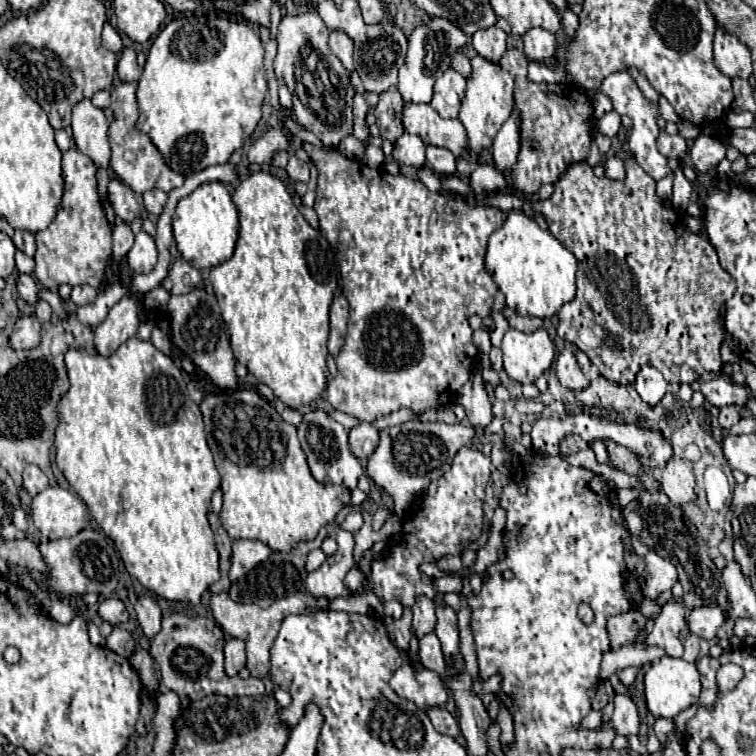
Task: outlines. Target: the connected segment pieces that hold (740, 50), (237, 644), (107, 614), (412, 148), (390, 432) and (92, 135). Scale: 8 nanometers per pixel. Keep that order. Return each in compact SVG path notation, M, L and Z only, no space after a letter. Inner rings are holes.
M717 29L715 41L713 41L713 55L715 65L727 75L727 77L743 77L747 79L753 71L751 67L751 51L745 43L741 43L735 35L727 33L725 29Z
M231 639L225 645L225 675L233 677L245 667L245 643L241 639Z
M117 597L101 601L99 603L99 615L101 615L103 621L111 623L113 627L119 625L119 623L127 623L129 621L129 613L127 613L125 605Z
M403 133L403 135L395 141L393 157L395 157L399 163L403 163L403 165L423 167L423 165L425 165L425 143L421 141L419 135Z
M407 421L381 431L381 441L367 461L367 475L393 499L395 513L403 517L413 503L427 491L433 479L439 479L445 467L451 467L455 453L471 445L475 439L475 427L469 423L447 425L447 423L423 423Z
M89 99L77 103L73 109L73 139L81 153L93 159L99 167L109 167L109 123L101 109L93 107Z

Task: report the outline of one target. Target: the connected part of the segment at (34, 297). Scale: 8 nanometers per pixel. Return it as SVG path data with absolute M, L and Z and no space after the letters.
M19 275L17 291L19 291L19 295L21 295L27 303L37 303L37 301L39 301L39 287L37 287L37 283L33 281L31 275Z

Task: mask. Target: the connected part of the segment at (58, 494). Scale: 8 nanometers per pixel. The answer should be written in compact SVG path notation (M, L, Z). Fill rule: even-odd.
M59 485L47 487L31 503L33 525L47 539L73 537L89 525L89 513L85 503Z

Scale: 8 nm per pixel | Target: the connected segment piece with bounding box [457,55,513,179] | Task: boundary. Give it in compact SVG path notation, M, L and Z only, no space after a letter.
M481 55L473 57L473 73L467 79L467 91L465 97L461 101L461 113L459 113L459 121L465 125L467 135L469 135L469 143L471 143L471 153L467 153L463 159L457 161L457 173L467 179L471 175L471 171L475 171L477 163L473 161L473 155L479 149L489 149L491 147L491 139L495 137L495 133L499 131L499 127L511 117L513 111L513 79L511 75L507 75L507 71L503 71L497 63L487 61Z

